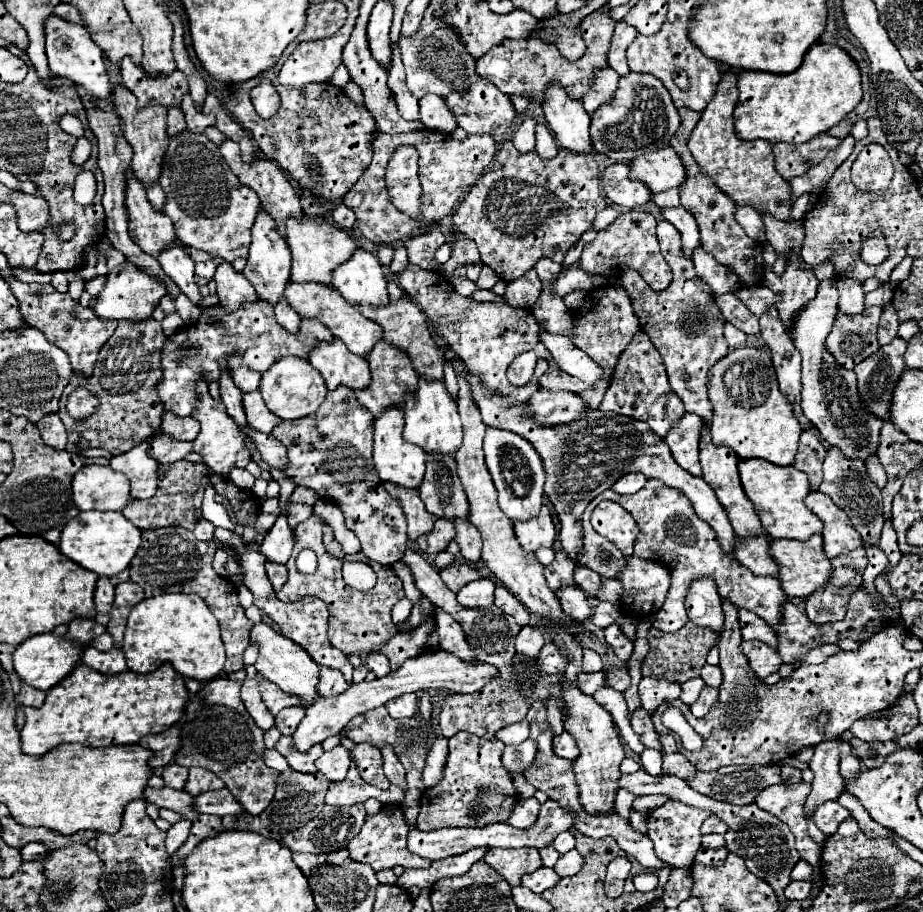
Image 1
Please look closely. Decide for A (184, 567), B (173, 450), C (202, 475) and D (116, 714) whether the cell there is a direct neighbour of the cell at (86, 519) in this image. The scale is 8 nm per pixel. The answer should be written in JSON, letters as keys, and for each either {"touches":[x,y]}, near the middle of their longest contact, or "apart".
{"A":{"touches":[137,549]},"B":"apart","C":{"touches":[131,521]},"D":"apart"}

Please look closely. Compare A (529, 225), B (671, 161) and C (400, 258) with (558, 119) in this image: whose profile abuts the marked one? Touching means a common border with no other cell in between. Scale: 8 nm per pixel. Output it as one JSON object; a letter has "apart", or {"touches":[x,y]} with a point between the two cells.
{"A":{"touches":[573,151]},"B":"apart","C":"apart"}

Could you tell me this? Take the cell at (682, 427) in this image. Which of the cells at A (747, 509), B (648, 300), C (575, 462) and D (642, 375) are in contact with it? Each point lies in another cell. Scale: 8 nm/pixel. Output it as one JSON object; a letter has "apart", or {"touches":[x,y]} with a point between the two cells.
{"A":{"touches":[699,452]},"B":{"touches":[697,415]},"C":{"touches":[676,460]},"D":{"touches":[674,424]}}

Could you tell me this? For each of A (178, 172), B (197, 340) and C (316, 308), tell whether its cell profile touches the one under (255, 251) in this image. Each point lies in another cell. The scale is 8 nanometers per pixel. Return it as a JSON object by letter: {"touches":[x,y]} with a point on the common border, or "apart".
{"A":{"touches":[250,231]},"B":{"touches":[276,318]},"C":{"touches":[288,300]}}

